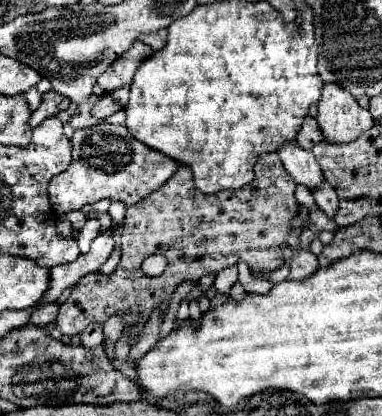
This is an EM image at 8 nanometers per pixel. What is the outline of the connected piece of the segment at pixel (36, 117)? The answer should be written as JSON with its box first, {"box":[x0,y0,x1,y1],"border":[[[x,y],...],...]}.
{"box":[29,91,71,127],"border":[[[47,91],[47,93],[43,93],[43,99],[41,99],[39,107],[31,113],[31,119],[29,119],[31,127],[35,127],[35,125],[39,125],[43,119],[47,119],[47,115],[59,115],[61,111],[67,111],[69,103],[71,103],[71,99],[59,95],[57,91]]]}

